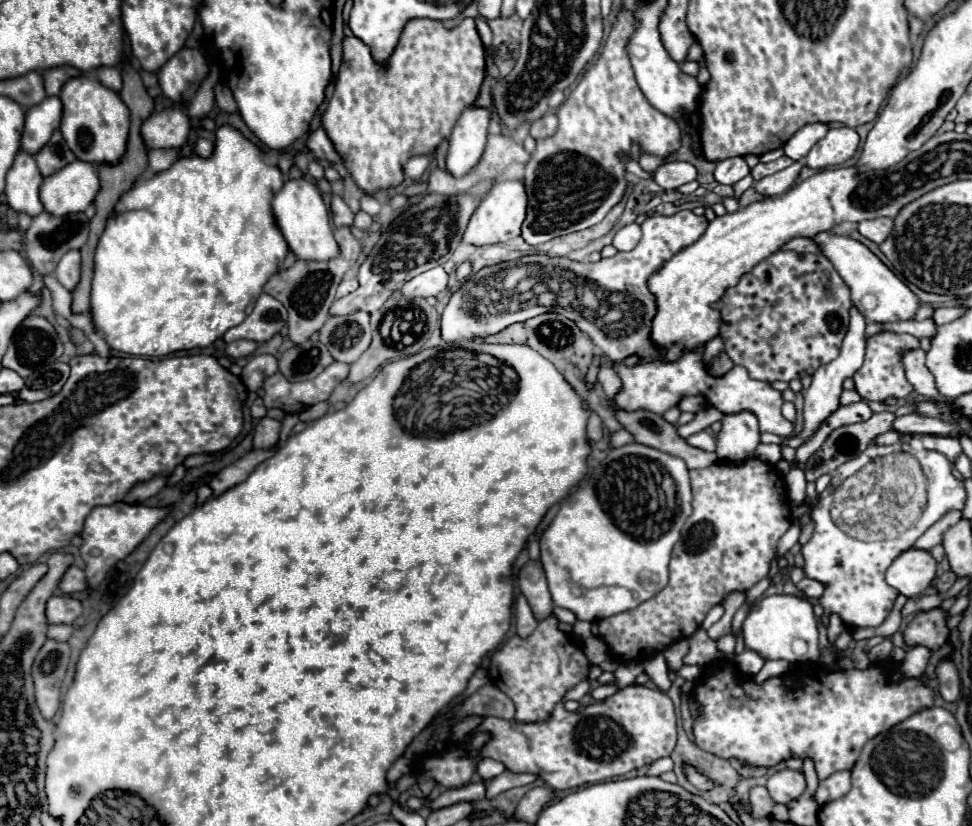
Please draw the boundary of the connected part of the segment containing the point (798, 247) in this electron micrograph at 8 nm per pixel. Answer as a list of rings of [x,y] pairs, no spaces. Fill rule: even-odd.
[[[794,238],[792,242],[788,242],[782,250],[796,250],[796,252],[820,252],[820,246],[810,240],[810,238]]]

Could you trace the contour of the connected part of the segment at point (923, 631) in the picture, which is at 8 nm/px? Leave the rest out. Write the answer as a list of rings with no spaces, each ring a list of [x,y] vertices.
[[[928,610],[912,618],[912,622],[904,630],[906,644],[910,646],[928,646],[930,650],[938,650],[950,636],[946,628],[948,614],[944,610]]]

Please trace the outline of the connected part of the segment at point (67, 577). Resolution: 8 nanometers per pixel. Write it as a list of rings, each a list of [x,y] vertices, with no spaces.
[[[70,566],[68,572],[64,574],[62,582],[60,582],[60,592],[62,594],[74,594],[74,592],[82,592],[86,590],[86,576],[84,576],[84,570],[80,570],[78,566]]]

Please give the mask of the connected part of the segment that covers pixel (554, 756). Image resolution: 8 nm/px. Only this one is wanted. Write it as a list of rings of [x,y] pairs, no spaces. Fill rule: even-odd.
[[[632,684],[578,712],[568,712],[564,704],[556,704],[546,722],[520,724],[512,720],[484,718],[480,730],[490,732],[492,740],[476,758],[466,758],[462,748],[450,746],[440,758],[426,758],[420,774],[434,778],[446,788],[462,788],[470,782],[478,760],[488,756],[502,762],[510,772],[530,772],[542,778],[554,790],[598,784],[670,756],[670,732],[676,732],[676,714],[672,700],[664,692]]]

